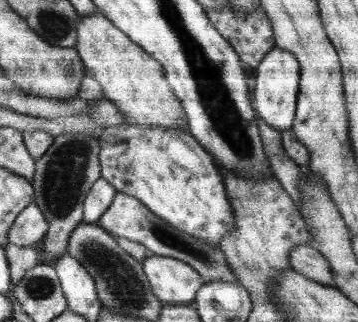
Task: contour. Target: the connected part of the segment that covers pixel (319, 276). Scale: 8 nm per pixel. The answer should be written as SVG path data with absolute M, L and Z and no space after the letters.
M297 245L295 249L290 251L289 264L305 279L311 279L311 281L323 283L327 287L336 288L333 284L331 266L319 250L307 245Z

